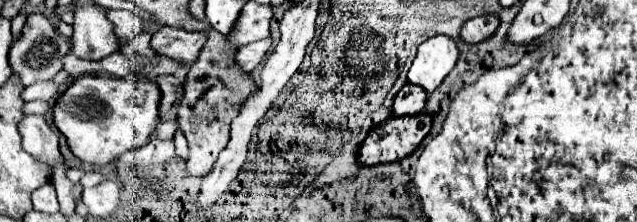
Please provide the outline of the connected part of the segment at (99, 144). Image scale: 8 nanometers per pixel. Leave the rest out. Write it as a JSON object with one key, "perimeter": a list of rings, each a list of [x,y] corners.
{"perimeter":[[[82,75],[78,77],[56,101],[54,105],[54,123],[62,131],[62,135],[68,139],[68,145],[72,153],[86,163],[92,165],[106,165],[120,155],[124,155],[130,149],[138,149],[150,141],[152,133],[156,131],[160,117],[158,117],[158,101],[160,101],[160,89],[154,81],[142,79],[136,81],[134,77],[116,79],[116,77],[94,77],[94,75]]]}

